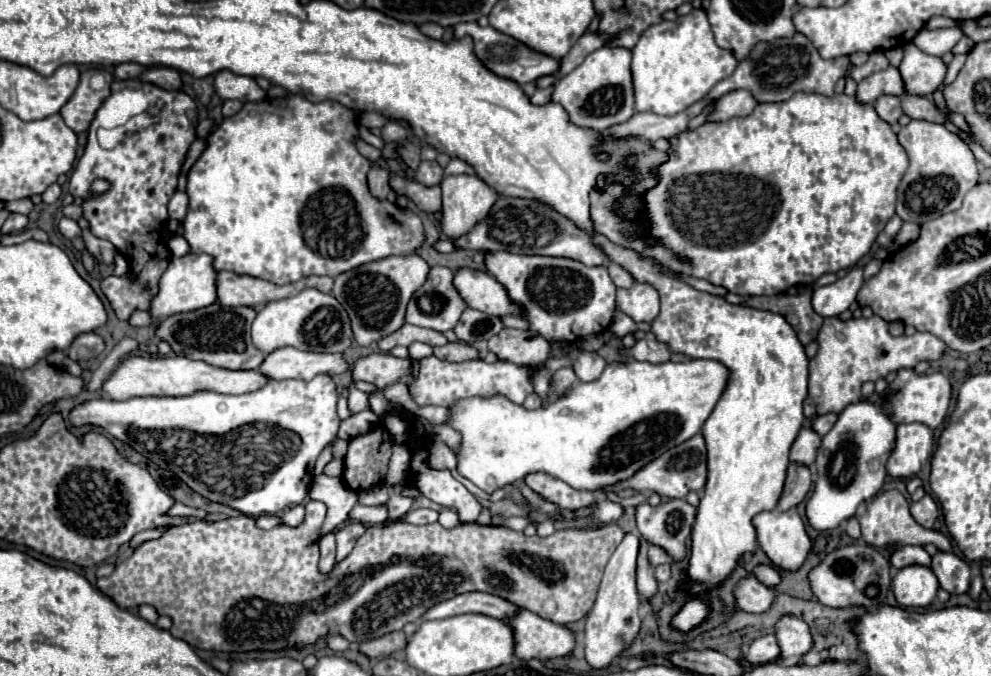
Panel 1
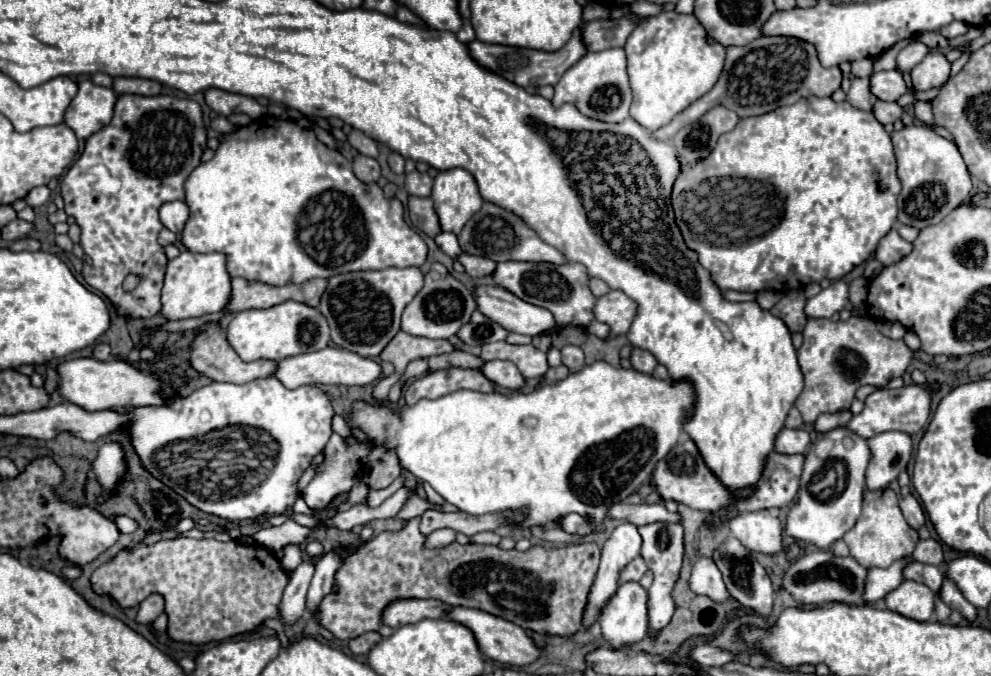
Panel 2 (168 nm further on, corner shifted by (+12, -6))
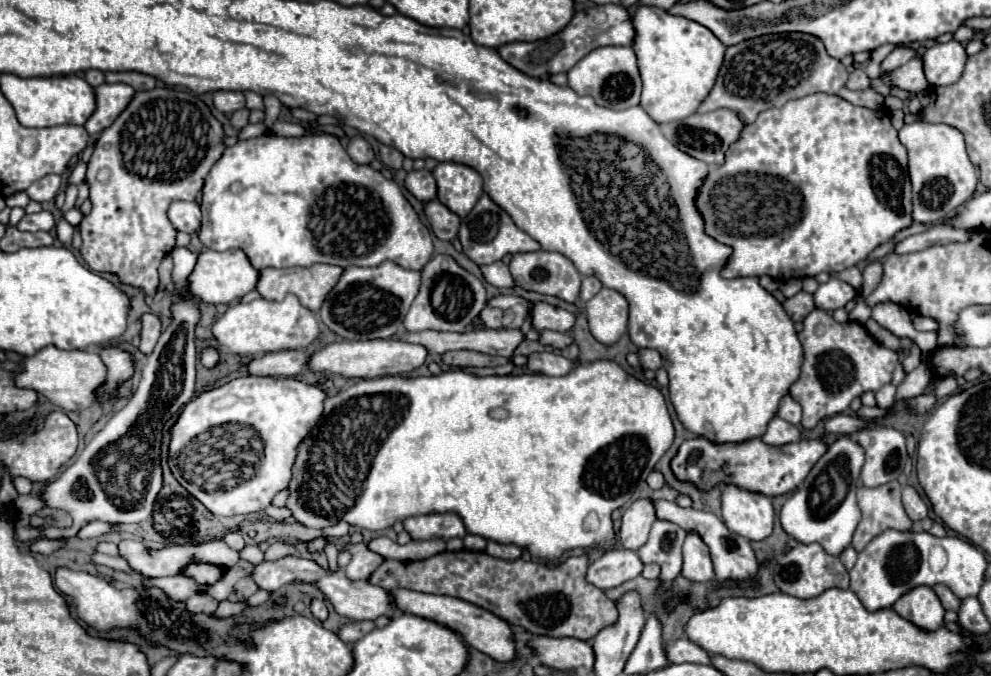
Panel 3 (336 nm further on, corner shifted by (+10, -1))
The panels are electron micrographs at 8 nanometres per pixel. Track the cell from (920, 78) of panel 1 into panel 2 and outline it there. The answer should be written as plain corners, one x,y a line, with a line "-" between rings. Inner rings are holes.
928,52
928,56
910,72
914,90
930,90
946,84
950,78
950,62
942,52

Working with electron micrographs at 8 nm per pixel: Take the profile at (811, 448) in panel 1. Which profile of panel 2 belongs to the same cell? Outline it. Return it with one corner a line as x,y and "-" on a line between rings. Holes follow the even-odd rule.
782,428
776,436
774,450
780,452
780,454
804,454
808,444
810,444
810,436
808,436
806,430
802,430
802,428
798,428
798,430

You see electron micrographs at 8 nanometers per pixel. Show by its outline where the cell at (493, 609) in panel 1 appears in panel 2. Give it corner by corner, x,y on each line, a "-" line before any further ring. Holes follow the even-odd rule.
400,598
390,602
382,612
382,624
400,628
404,624
414,624
426,618
442,618
450,606
440,604
438,600
418,600
418,598

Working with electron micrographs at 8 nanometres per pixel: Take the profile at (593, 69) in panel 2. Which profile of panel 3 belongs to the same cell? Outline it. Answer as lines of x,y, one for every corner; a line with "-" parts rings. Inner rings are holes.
598,47
590,51
568,71
568,87
572,87
578,95
590,95
600,107
628,109
638,105
642,81
632,47

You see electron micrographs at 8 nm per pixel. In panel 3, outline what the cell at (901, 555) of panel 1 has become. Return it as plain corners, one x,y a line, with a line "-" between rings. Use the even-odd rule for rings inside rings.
938,583
938,587
932,587
934,591
936,591
936,595
938,595
938,599
942,601
942,605
944,605
944,609
952,609
952,611
958,611
958,605
960,605
960,599
948,589
948,587
942,587
940,583

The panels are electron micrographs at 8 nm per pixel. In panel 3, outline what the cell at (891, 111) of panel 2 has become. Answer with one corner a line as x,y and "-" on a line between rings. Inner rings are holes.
842,87
838,91
838,95
854,105
862,105
862,107
868,107
868,109
882,109
884,107
884,97
874,91
874,89
866,89
866,91
850,91
846,87

